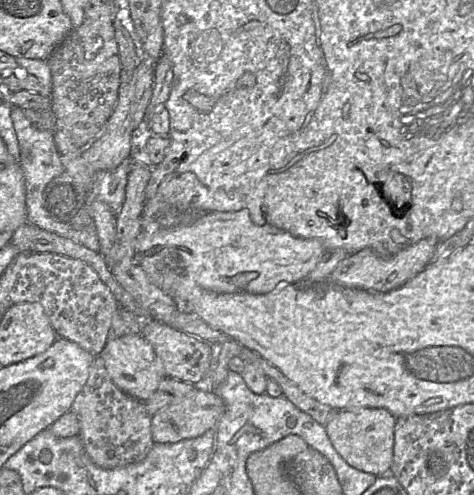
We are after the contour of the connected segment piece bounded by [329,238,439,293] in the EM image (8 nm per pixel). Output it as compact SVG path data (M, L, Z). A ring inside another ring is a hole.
M425 238L412 245L404 247L390 257L383 257L370 248L362 249L347 255L329 276L331 283L346 288L358 288L378 293L386 293L401 287L415 277L429 264L439 241L435 238Z

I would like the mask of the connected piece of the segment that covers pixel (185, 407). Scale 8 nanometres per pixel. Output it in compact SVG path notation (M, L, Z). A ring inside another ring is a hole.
M197 388L181 401L171 404L152 416L151 434L154 443L177 443L203 435L213 428L224 413L224 402L215 392Z

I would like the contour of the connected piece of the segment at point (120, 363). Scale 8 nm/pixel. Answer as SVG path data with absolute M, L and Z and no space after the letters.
M141 334L107 340L98 356L104 360L113 383L124 393L141 402L149 399L165 378L164 370L154 348Z

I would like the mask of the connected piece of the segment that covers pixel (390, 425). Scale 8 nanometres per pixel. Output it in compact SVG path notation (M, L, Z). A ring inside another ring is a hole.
M384 408L343 409L325 428L333 447L350 466L379 477L391 470L396 419Z

